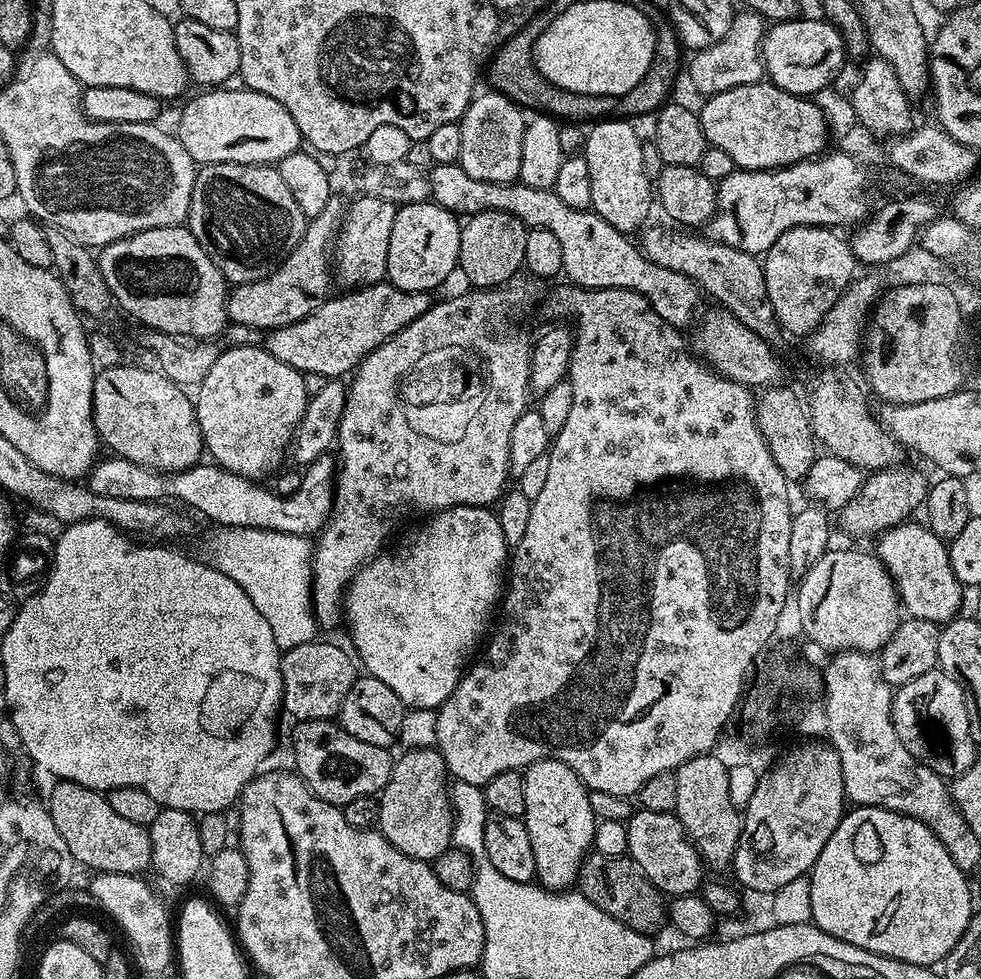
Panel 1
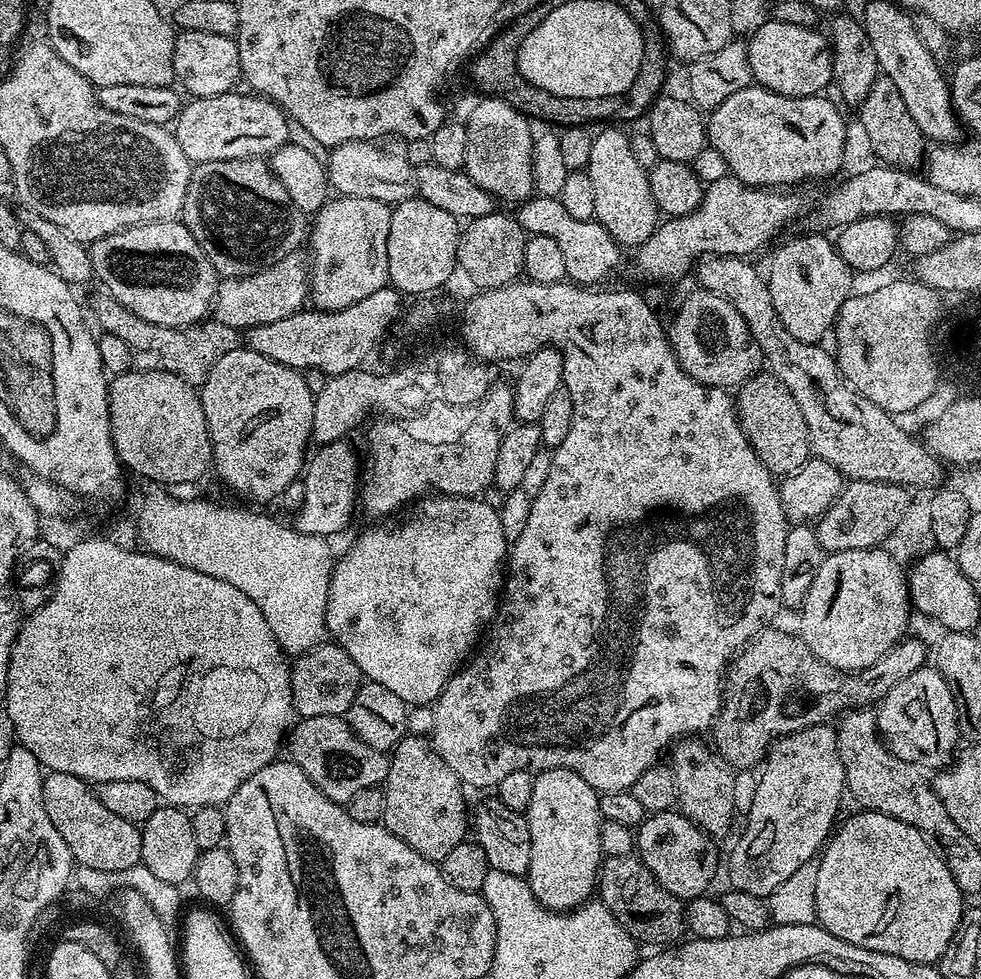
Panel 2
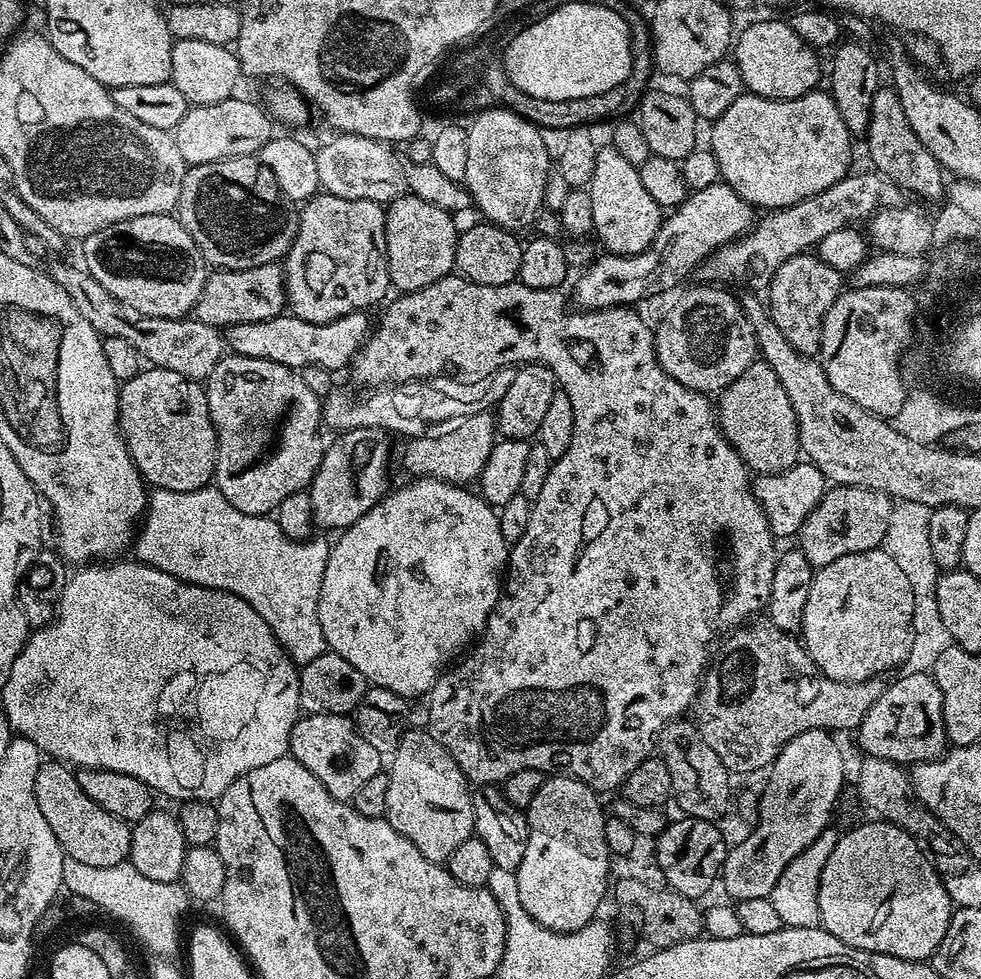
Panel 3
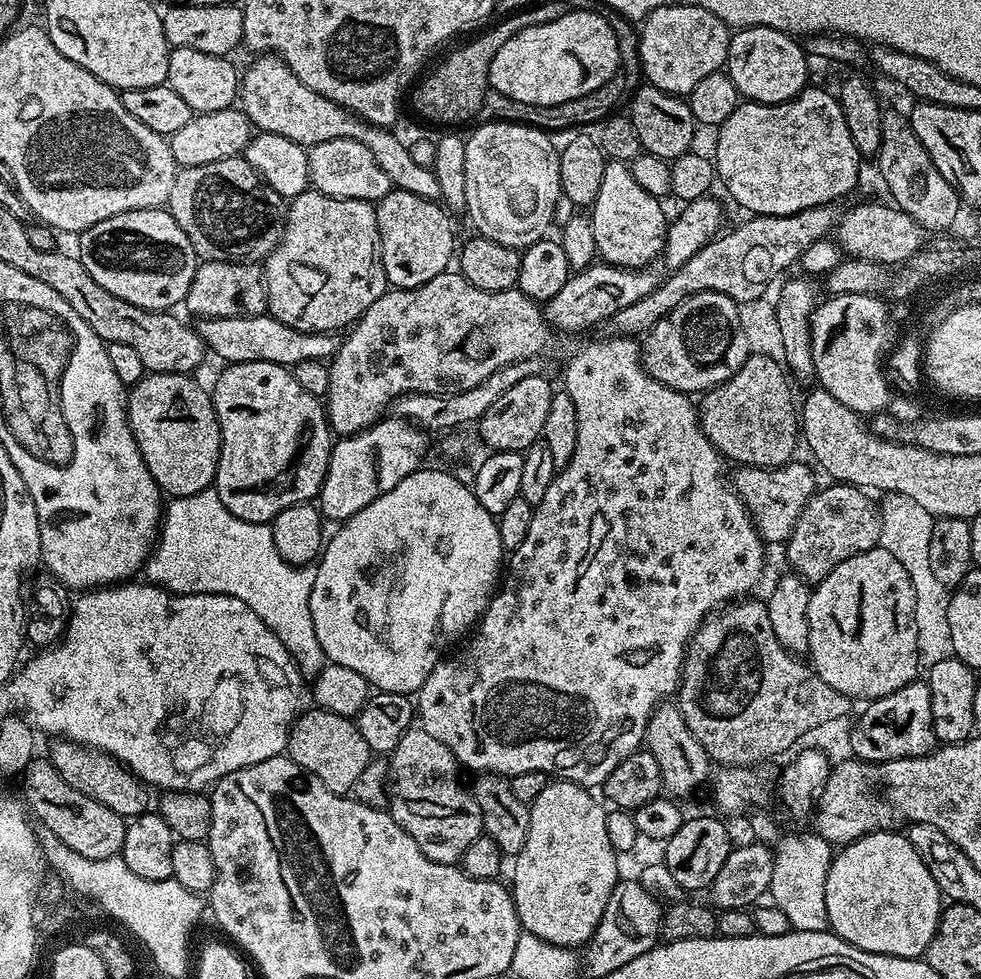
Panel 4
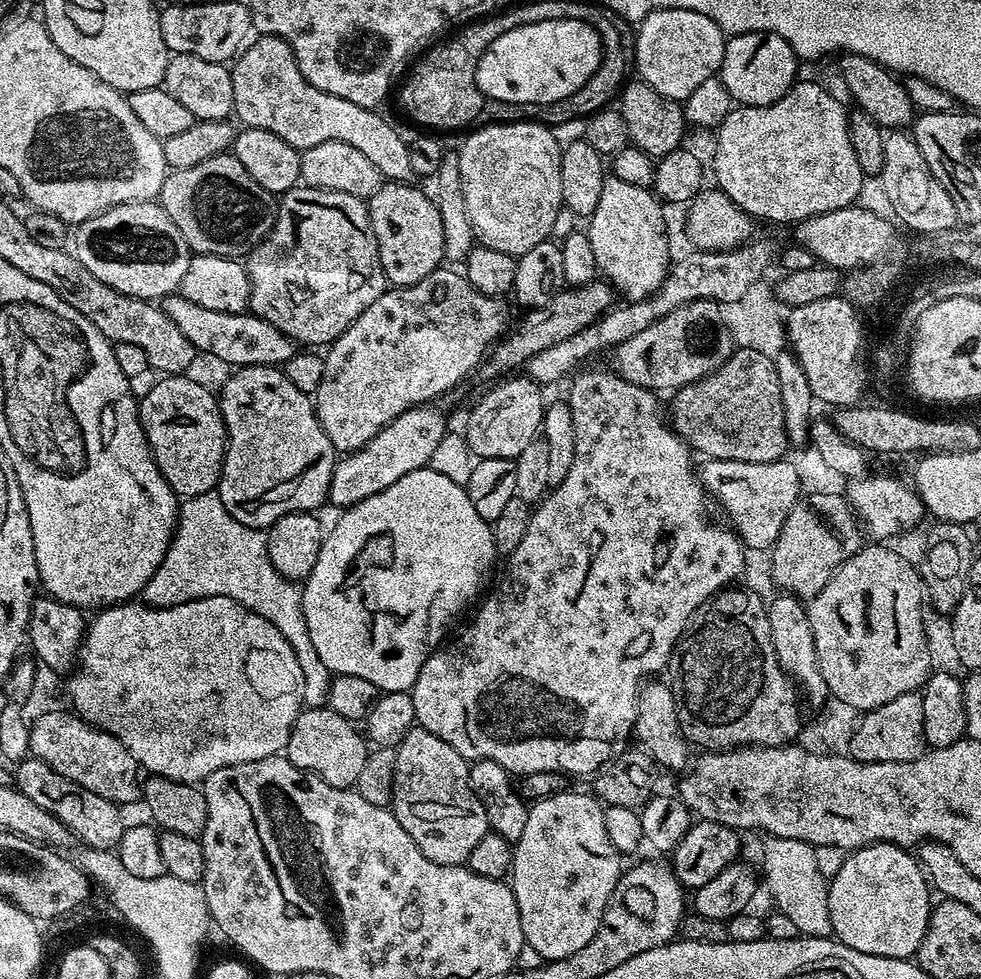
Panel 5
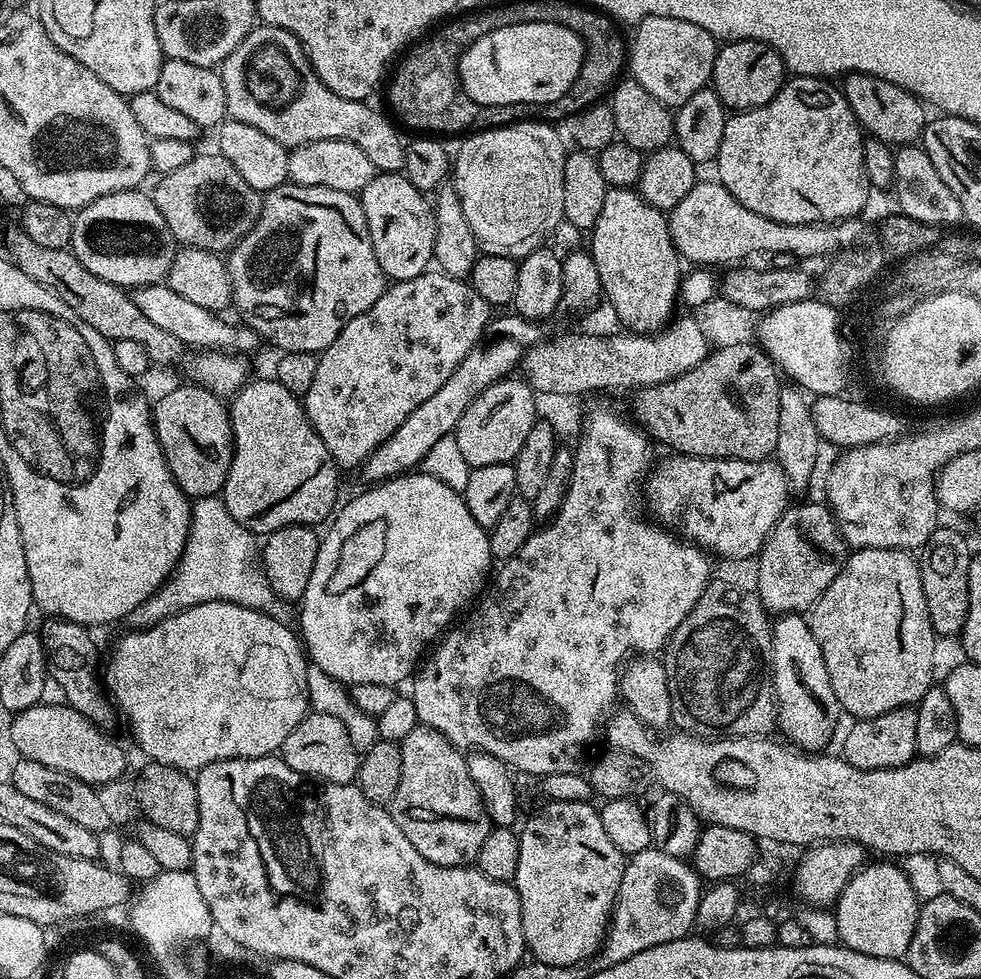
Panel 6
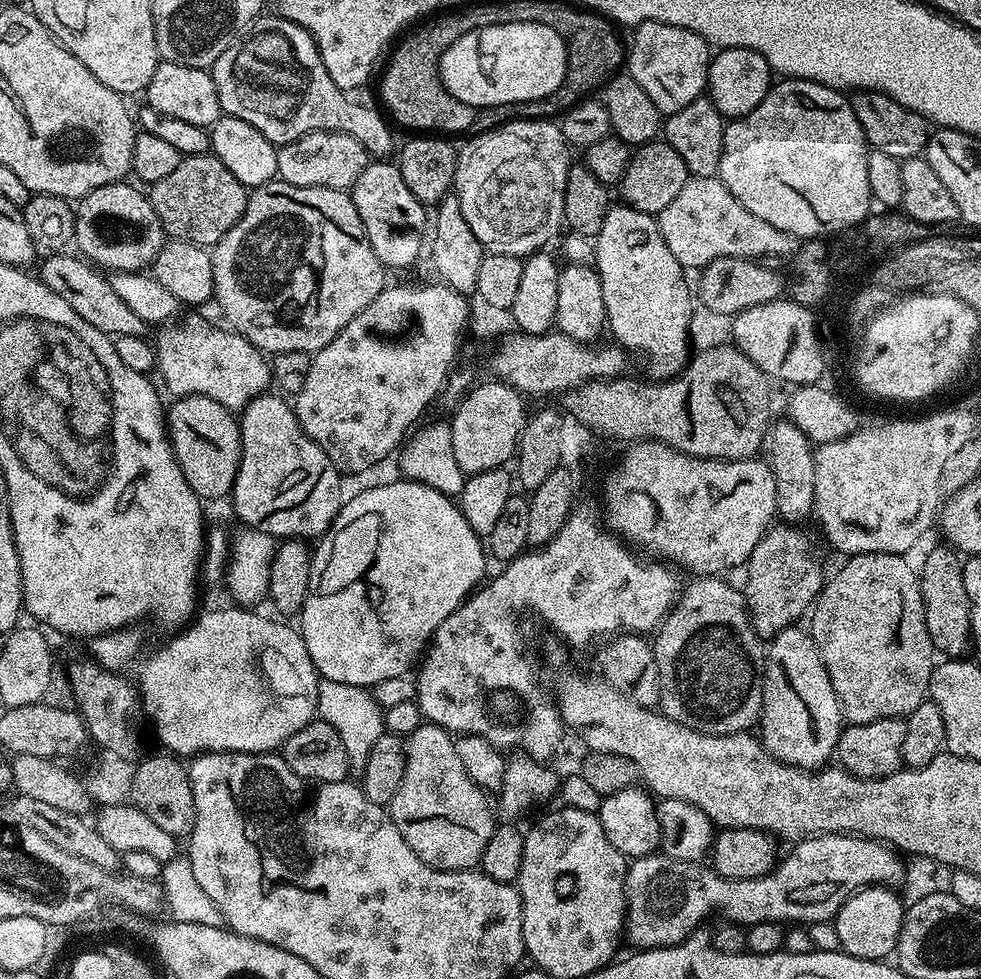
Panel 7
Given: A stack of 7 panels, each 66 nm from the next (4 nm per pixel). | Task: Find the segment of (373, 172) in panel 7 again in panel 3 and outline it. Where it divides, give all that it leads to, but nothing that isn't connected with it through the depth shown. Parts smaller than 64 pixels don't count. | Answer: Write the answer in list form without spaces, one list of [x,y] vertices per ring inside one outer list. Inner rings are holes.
[[[405,194],[387,205],[384,213],[386,222],[386,254],[388,278],[397,293],[413,292],[438,282],[453,271],[456,263],[458,227],[453,213],[438,210],[422,198]]]

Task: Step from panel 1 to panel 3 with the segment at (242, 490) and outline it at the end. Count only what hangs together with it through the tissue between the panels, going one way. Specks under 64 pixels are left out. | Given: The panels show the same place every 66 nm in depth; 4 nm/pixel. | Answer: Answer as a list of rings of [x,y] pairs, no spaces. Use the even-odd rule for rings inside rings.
[[[355,428],[349,432],[339,433],[335,439],[333,444],[331,441],[325,447],[324,457],[314,474],[307,493],[312,503],[313,521],[319,527],[321,524],[324,528],[343,530],[354,522],[358,522],[358,518],[362,518],[362,514],[366,514],[366,510],[373,508],[389,491],[388,459],[392,456],[392,444],[388,441],[391,440],[389,433],[385,432],[383,428]]]

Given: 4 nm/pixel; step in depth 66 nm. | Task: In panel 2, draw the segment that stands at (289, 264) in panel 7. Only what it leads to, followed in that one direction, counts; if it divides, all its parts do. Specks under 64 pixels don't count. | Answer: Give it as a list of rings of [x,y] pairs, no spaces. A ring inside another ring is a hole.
[[[340,196],[329,199],[327,204],[315,213],[310,231],[306,236],[306,248],[312,251],[310,256],[310,304],[313,309],[322,312],[342,310],[346,306],[354,306],[354,302],[362,302],[362,298],[374,294],[374,290],[389,287],[388,255],[386,254],[386,238],[390,238],[390,218],[392,208],[378,202],[378,198],[354,198]]]

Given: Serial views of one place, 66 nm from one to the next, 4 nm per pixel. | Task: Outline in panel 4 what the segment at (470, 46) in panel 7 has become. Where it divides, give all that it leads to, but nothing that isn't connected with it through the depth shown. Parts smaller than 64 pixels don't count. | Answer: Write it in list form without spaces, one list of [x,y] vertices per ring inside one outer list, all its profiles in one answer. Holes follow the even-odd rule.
[[[580,8],[577,12],[569,10],[556,20],[542,22],[514,34],[489,62],[488,84],[491,91],[508,95],[517,102],[554,106],[598,90],[598,86],[614,77],[620,64],[619,40],[612,21],[608,16],[603,16],[603,11],[600,12],[591,12],[588,8]]]

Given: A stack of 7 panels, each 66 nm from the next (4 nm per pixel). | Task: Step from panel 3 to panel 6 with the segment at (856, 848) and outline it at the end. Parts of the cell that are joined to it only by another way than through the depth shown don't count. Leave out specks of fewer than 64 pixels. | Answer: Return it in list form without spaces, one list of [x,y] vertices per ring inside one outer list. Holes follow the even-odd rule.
[[[896,862],[865,863],[846,882],[834,905],[839,943],[850,950],[870,954],[874,958],[898,960],[908,955],[910,938],[918,922],[921,897],[916,897],[912,880]]]

